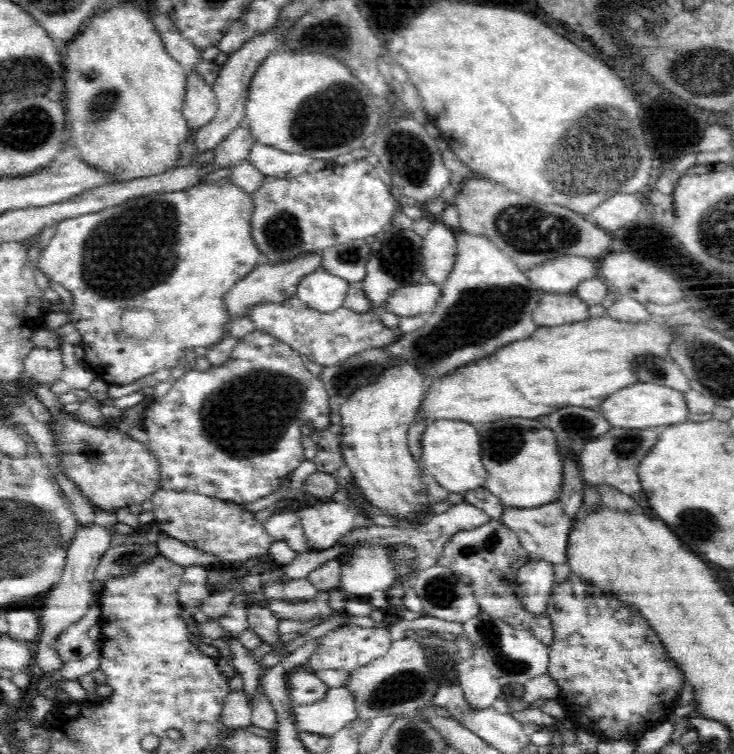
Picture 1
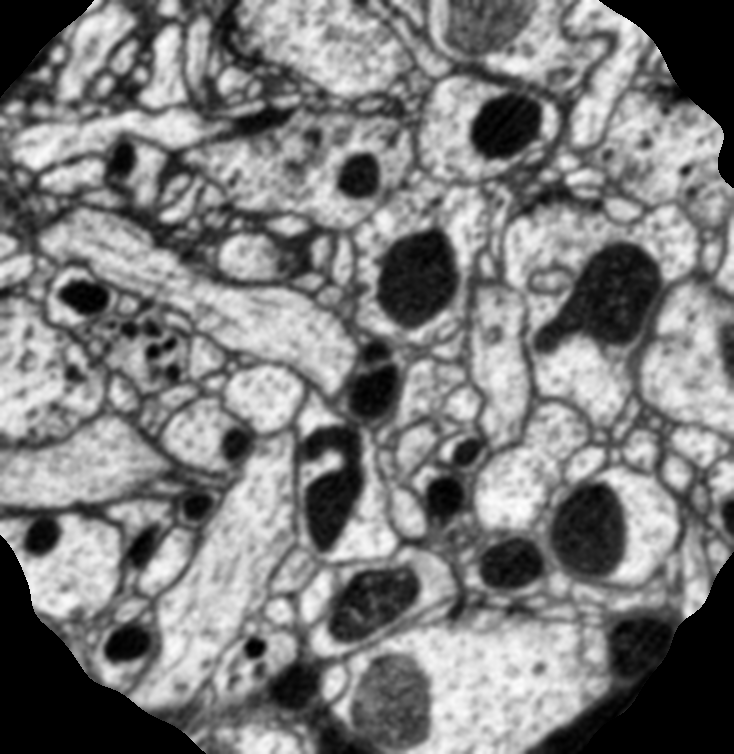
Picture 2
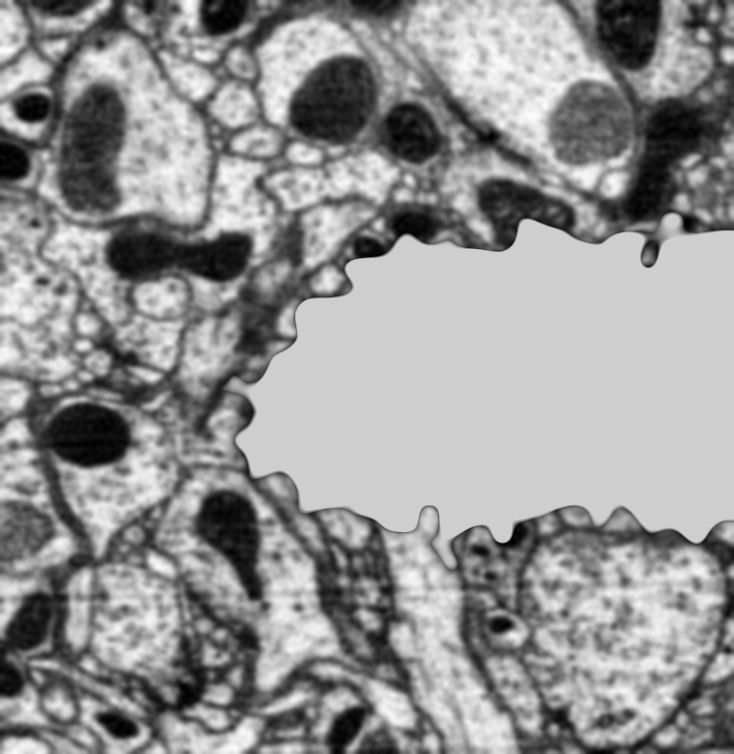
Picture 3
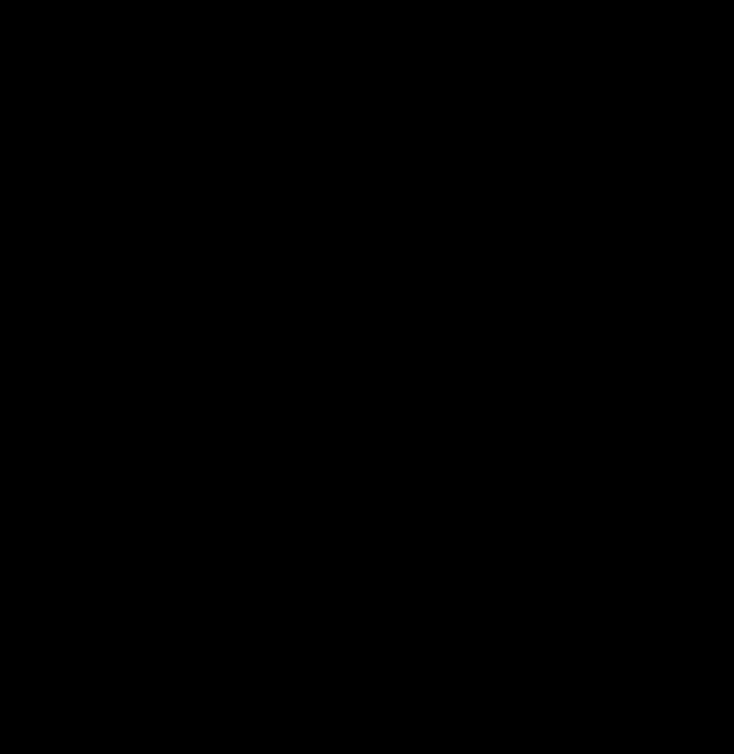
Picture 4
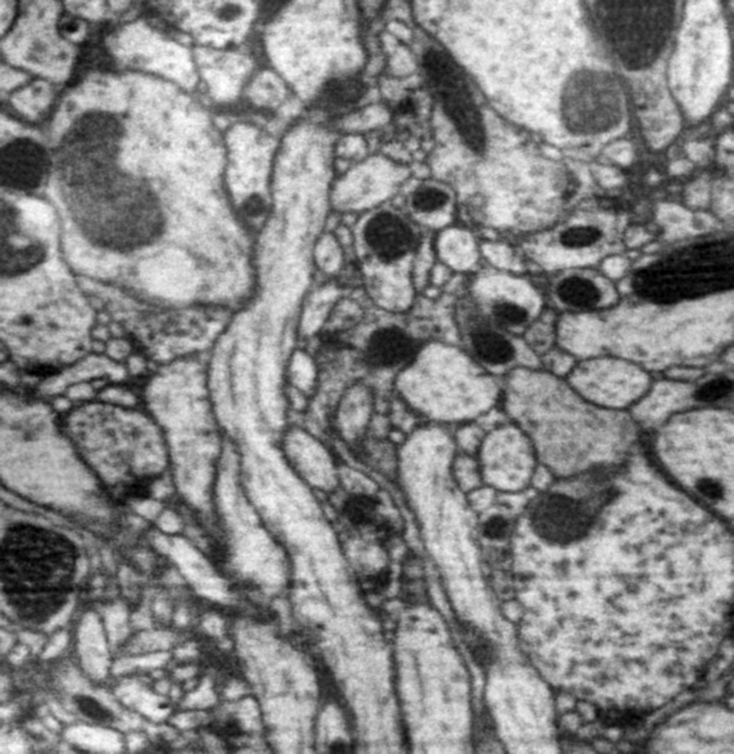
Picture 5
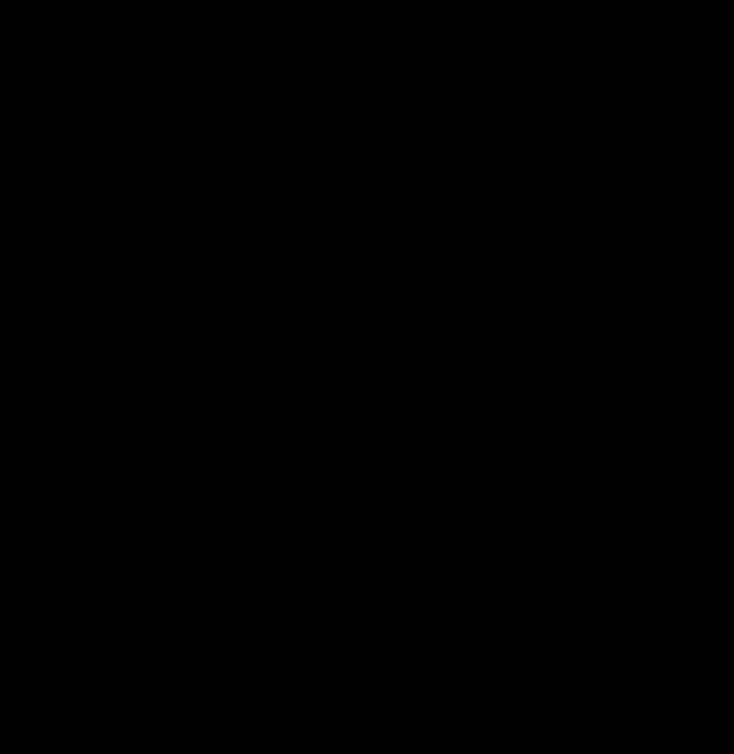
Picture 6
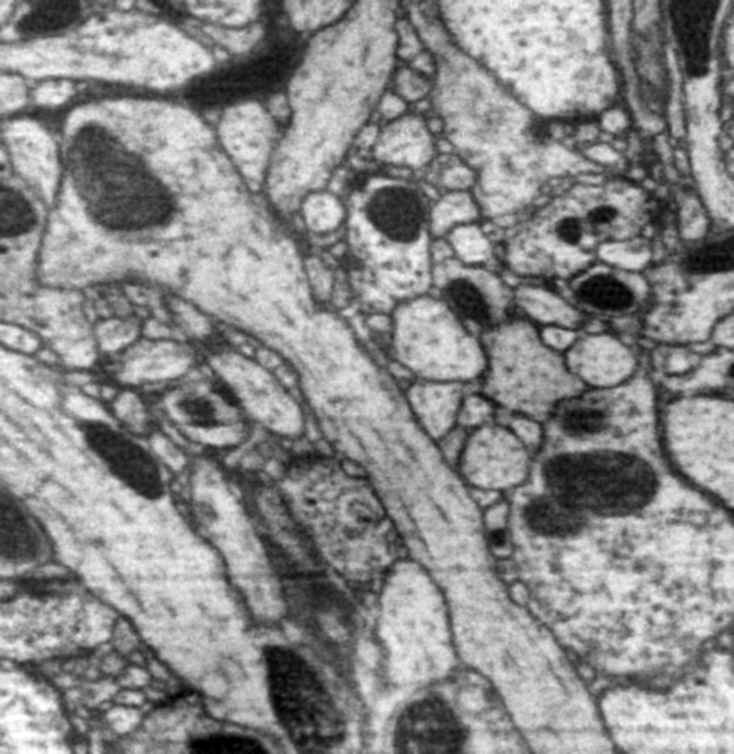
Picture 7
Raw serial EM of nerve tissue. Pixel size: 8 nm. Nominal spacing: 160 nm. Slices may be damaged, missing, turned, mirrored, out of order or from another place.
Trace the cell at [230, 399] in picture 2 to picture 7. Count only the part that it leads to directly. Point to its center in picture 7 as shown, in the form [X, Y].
[427, 338]

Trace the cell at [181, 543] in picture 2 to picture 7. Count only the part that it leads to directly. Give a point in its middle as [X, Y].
[600, 360]

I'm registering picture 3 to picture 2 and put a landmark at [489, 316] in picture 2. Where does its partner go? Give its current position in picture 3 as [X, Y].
[240, 328]

